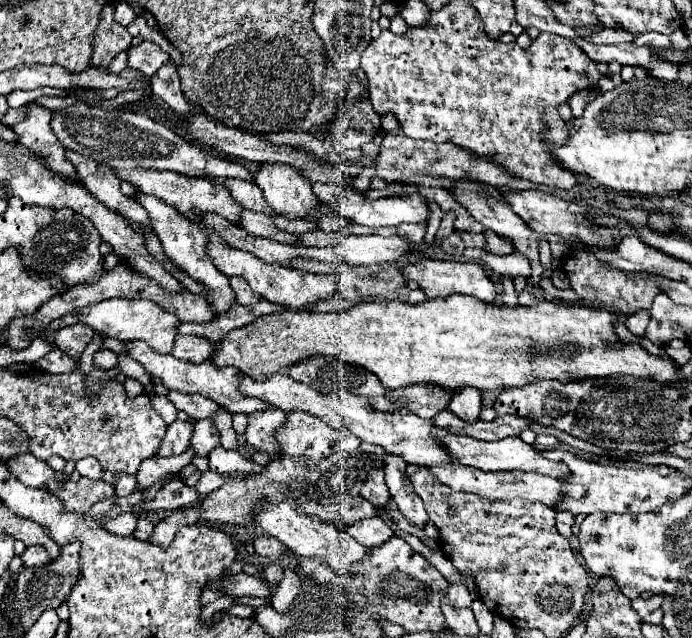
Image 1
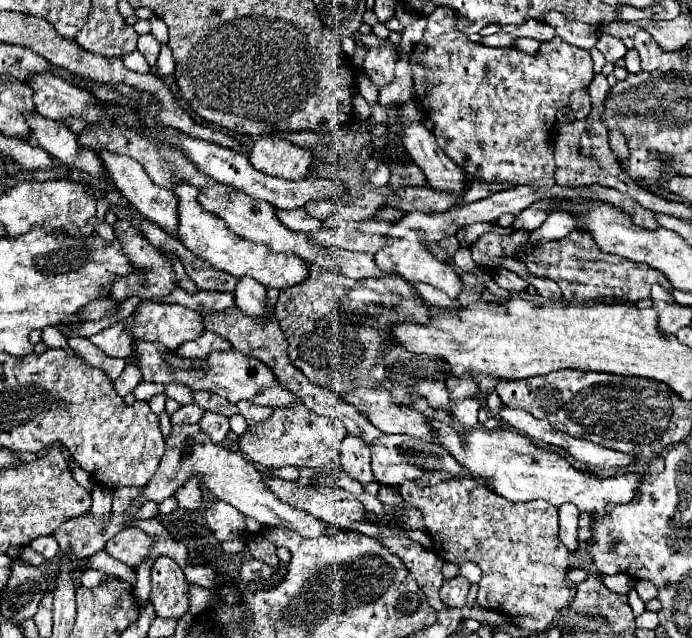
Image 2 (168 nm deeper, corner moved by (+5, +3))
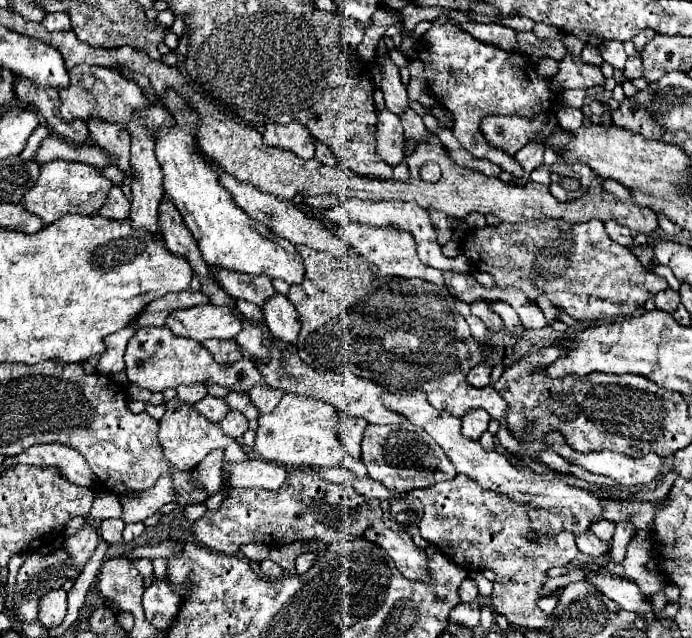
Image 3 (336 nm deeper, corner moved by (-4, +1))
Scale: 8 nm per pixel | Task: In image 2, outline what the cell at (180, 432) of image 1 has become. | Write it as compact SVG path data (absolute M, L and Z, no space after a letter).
M183 405L179 411L175 411L171 415L171 425L193 425L203 417L203 409L195 407L195 405Z

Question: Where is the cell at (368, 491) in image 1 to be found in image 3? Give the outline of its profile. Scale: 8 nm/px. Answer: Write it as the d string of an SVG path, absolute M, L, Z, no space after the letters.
M338 411L340 423L338 423L338 439L344 451L356 459L360 459L360 441L364 433L364 425L368 425L362 417L354 417L350 413Z

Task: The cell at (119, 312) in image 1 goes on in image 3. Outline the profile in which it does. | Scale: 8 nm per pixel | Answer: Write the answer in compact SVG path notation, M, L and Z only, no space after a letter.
M198 305L190 309L172 311L166 325L172 333L180 337L190 337L194 341L206 339L234 339L242 331L240 313L232 307Z

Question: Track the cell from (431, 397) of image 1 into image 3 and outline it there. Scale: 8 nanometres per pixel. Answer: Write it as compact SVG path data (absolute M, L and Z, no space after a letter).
M480 363L469 371L466 380L470 381L474 387L486 387L490 385L491 371L492 367L488 363Z

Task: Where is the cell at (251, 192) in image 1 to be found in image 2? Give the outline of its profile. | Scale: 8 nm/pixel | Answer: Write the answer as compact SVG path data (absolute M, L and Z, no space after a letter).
M301 207L301 209L293 209L293 211L285 211L285 209L275 209L275 215L277 219L293 229L293 231L319 231L321 229L321 221L307 215L307 211Z

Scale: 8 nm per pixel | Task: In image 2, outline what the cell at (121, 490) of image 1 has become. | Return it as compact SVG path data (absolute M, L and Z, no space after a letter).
M117 487L115 489L115 497L113 497L113 509L115 511L123 511L123 507L127 507L127 503L131 503L131 499L135 499L135 493L139 493L137 487Z

